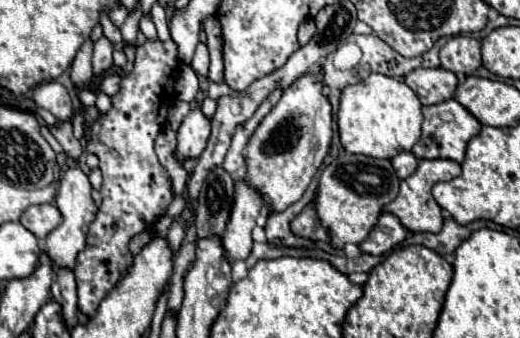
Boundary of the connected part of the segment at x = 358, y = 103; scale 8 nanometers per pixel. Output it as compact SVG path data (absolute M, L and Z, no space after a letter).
M371 73L367 79L343 89L337 123L341 145L349 153L391 159L401 151L411 151L411 147L421 137L421 101L411 91L411 87L405 85L405 81L381 73Z

